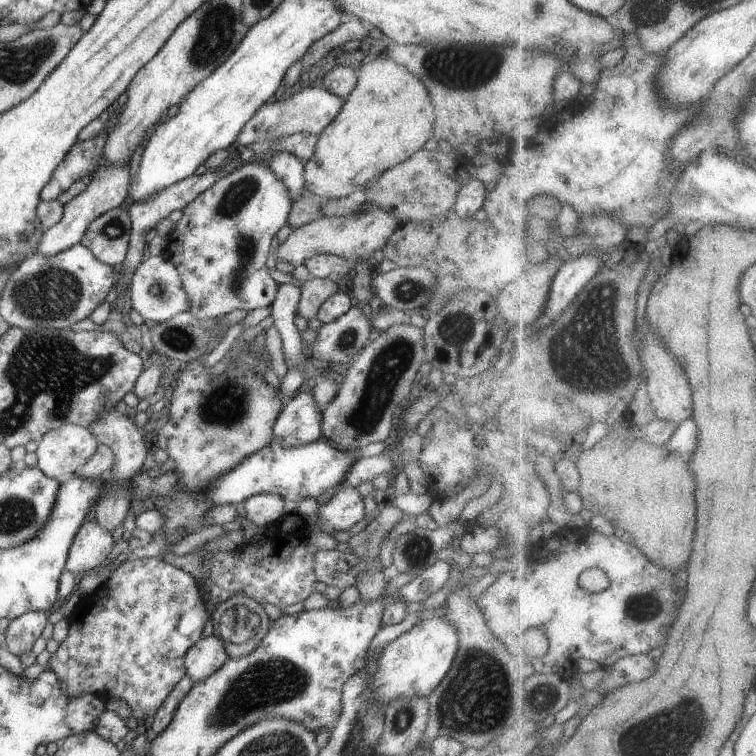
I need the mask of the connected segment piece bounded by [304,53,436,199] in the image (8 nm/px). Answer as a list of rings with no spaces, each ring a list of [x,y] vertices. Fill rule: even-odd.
[[[385,53],[382,56],[374,56],[370,62],[362,65],[361,69],[358,71],[357,84],[354,88],[354,91],[345,99],[344,105],[340,110],[340,113],[324,128],[324,131],[321,133],[321,136],[316,140],[314,154],[312,158],[305,162],[305,172],[304,179],[306,182],[305,189],[308,190],[312,195],[317,197],[322,197],[325,199],[340,199],[350,196],[354,192],[358,192],[361,195],[361,191],[364,188],[368,188],[370,184],[374,184],[378,180],[378,176],[382,176],[384,172],[387,172],[390,168],[397,166],[408,160],[412,154],[421,150],[427,140],[433,137],[433,131],[435,127],[436,116],[434,115],[434,104],[430,99],[430,92],[426,88],[426,84],[422,81],[420,76],[412,74],[408,70],[408,66],[400,66],[396,64],[392,58],[389,58]]]

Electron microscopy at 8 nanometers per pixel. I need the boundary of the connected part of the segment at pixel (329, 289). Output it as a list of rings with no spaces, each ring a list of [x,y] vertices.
[[[311,278],[302,284],[300,302],[297,307],[297,314],[311,320],[317,317],[320,306],[339,291],[336,282],[328,279]]]

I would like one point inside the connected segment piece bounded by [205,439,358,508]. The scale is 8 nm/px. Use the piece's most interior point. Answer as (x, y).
(310, 470)

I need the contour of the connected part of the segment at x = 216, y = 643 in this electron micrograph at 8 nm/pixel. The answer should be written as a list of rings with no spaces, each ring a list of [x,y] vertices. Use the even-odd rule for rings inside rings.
[[[216,634],[203,636],[186,653],[184,659],[186,675],[194,682],[208,678],[228,660],[228,657],[219,636]]]

